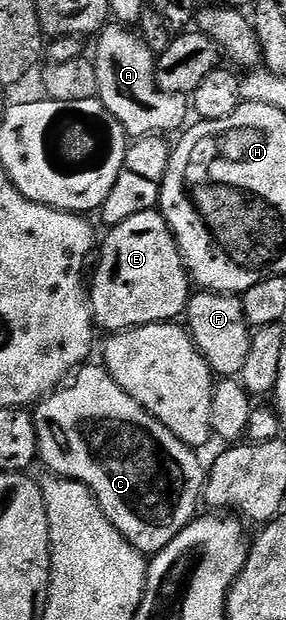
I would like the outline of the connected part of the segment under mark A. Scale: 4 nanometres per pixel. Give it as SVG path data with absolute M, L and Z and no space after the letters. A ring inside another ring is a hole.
M108 24L99 31L97 35L95 50L93 55L95 71L97 72L97 88L99 101L117 116L117 120L128 132L128 135L135 138L145 138L148 136L171 136L171 133L182 131L188 125L187 110L189 114L189 102L184 95L161 92L155 79L155 60L157 54L151 51L142 34L136 32L127 24Z

